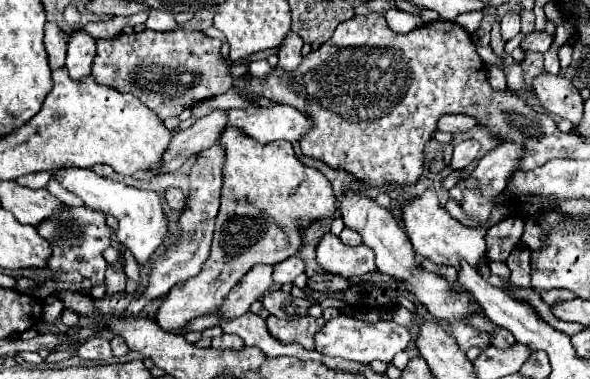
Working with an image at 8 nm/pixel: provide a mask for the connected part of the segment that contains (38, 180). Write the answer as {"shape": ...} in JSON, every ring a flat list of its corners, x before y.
{"shape":[[37,171,37,173,27,173,27,175,21,175,17,179,19,185,25,185,25,187,31,187,31,189,41,189,47,185,47,181,51,179,51,173,49,171]]}

